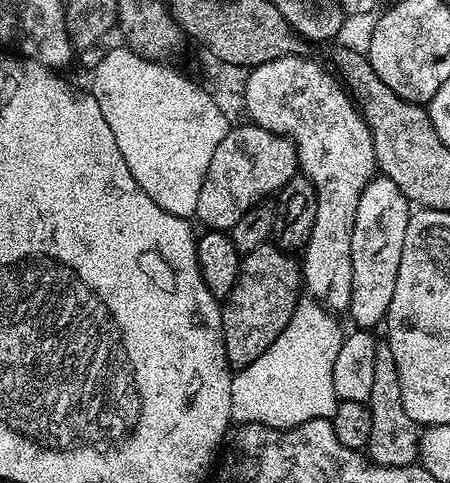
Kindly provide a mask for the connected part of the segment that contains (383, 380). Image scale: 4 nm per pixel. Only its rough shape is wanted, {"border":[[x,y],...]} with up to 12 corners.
{"border":[[389,342],[376,343],[366,455],[408,466],[420,427],[404,411]]}

